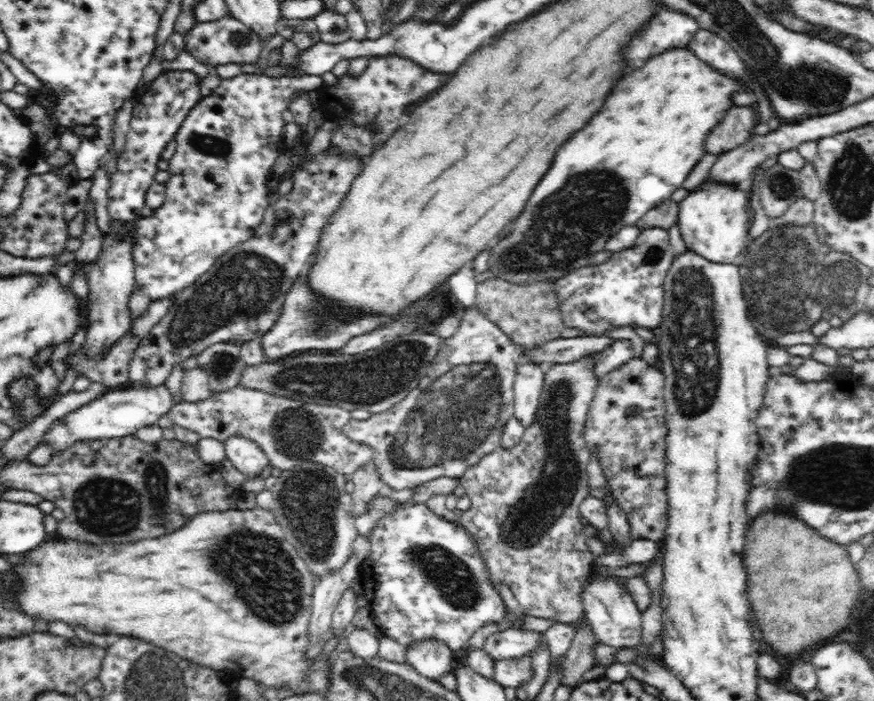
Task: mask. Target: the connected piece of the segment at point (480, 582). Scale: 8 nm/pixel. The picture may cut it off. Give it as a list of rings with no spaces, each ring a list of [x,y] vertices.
[[[408,503],[408,506],[400,506],[380,518],[369,541],[371,554],[363,562],[363,593],[380,622],[381,632],[405,649],[410,649],[417,642],[438,640],[445,642],[460,658],[477,630],[511,617],[500,593],[491,583],[487,566],[472,535],[458,522],[438,517],[430,504]]]

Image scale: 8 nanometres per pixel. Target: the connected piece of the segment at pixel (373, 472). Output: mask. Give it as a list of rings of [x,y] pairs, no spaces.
[[[373,460],[366,462],[364,466],[360,466],[360,468],[352,474],[351,481],[355,486],[353,492],[350,494],[351,514],[354,517],[358,517],[367,511],[366,504],[370,502],[370,498],[372,498],[374,494],[380,492],[383,482],[379,477],[379,472]]]

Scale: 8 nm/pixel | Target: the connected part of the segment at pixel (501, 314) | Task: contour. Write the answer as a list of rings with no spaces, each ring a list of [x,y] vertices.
[[[490,278],[477,284],[477,308],[490,319],[508,338],[525,350],[532,350],[544,342],[560,337],[565,328],[559,309],[558,292],[552,283],[540,282],[518,286],[501,279]]]

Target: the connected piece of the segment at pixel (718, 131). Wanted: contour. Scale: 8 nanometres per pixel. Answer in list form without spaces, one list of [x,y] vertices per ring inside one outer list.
[[[734,106],[722,118],[722,122],[710,130],[706,136],[706,153],[722,155],[735,150],[746,143],[751,137],[756,120],[760,118],[758,108],[752,110],[749,106]]]

